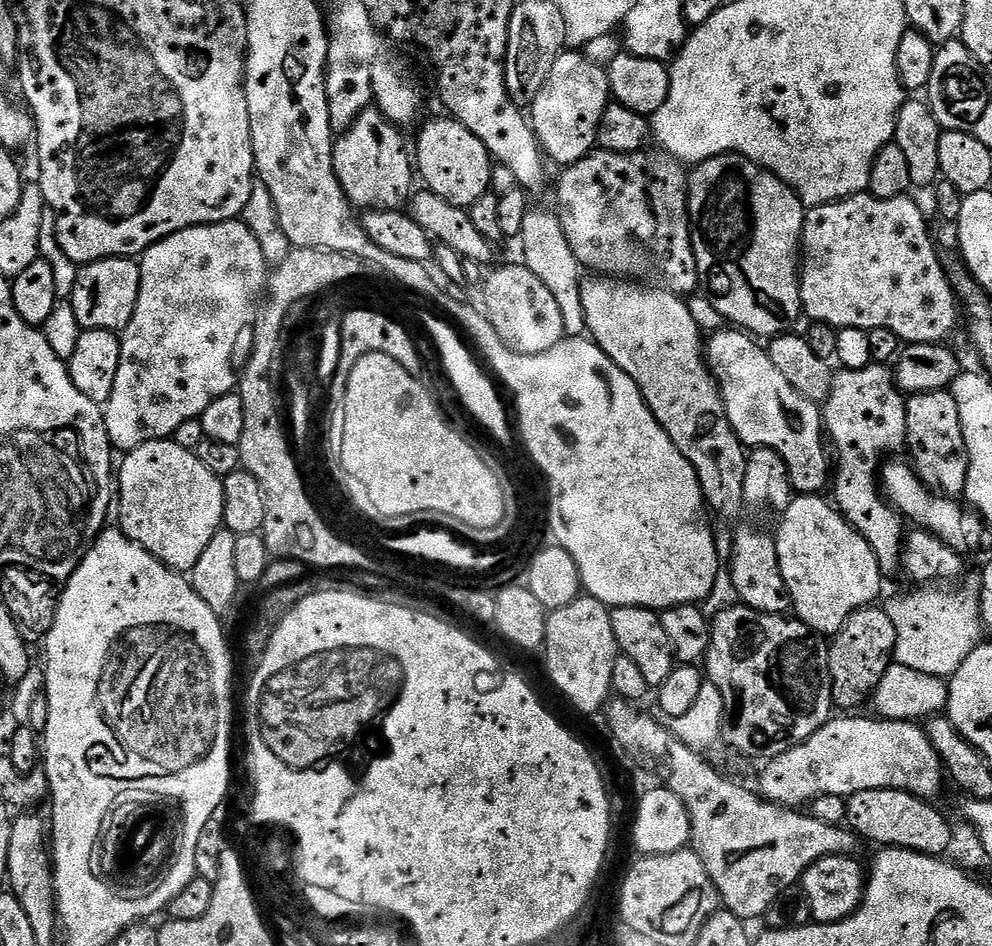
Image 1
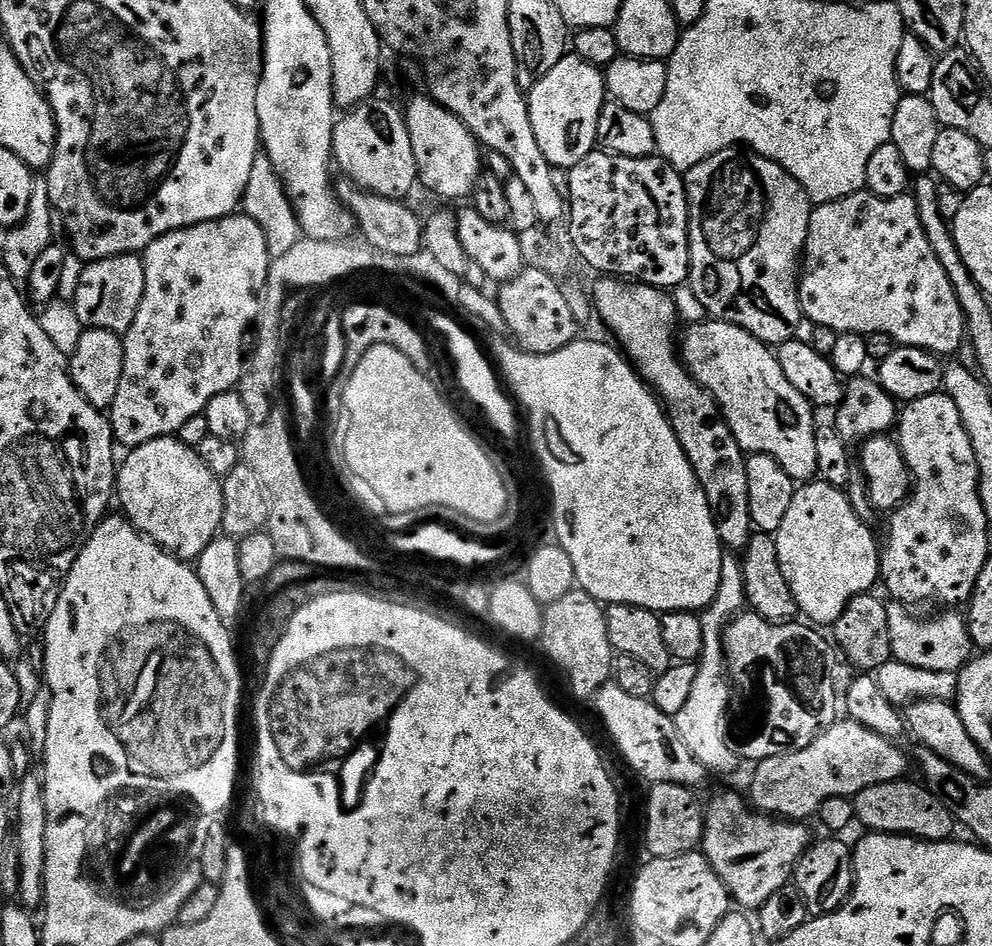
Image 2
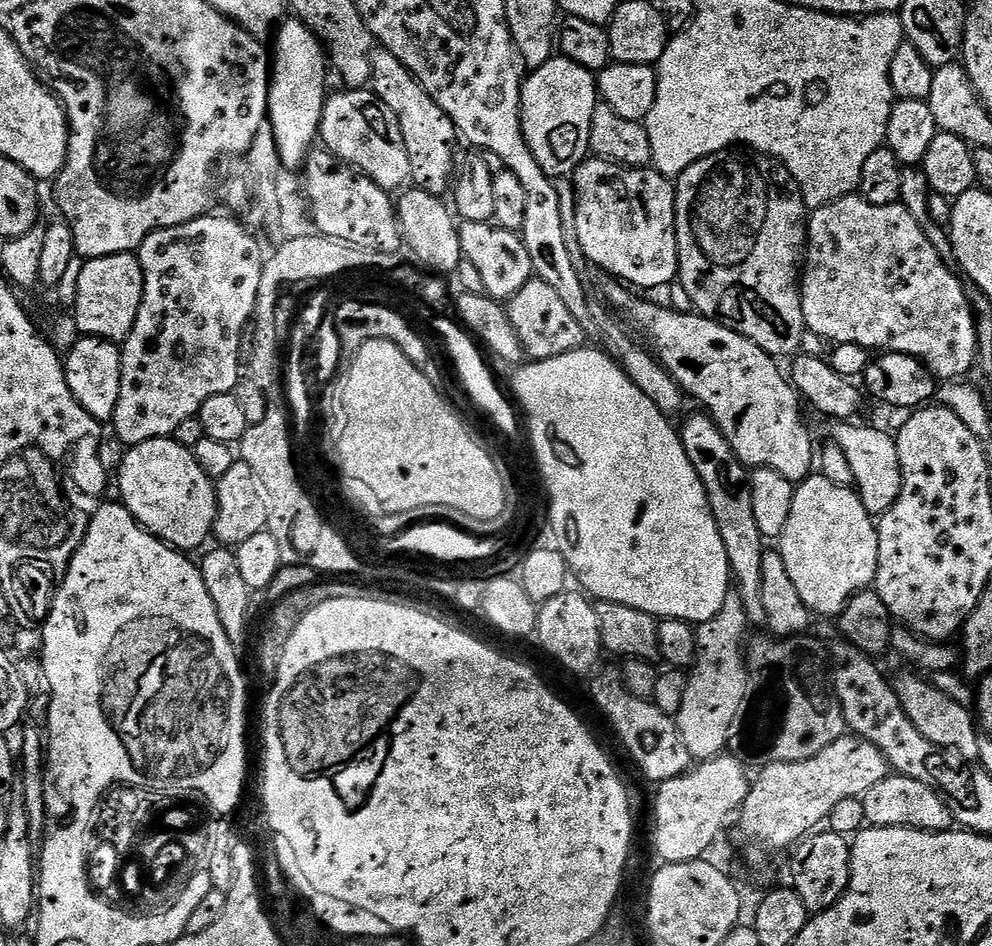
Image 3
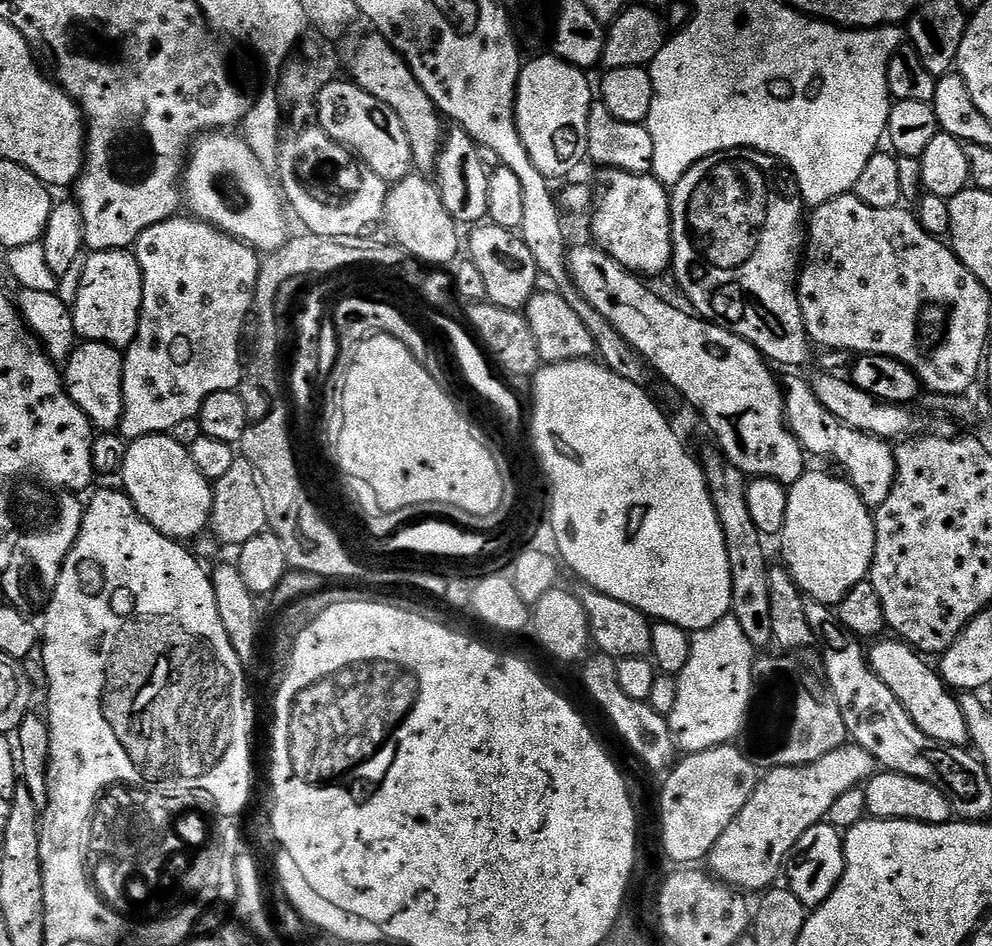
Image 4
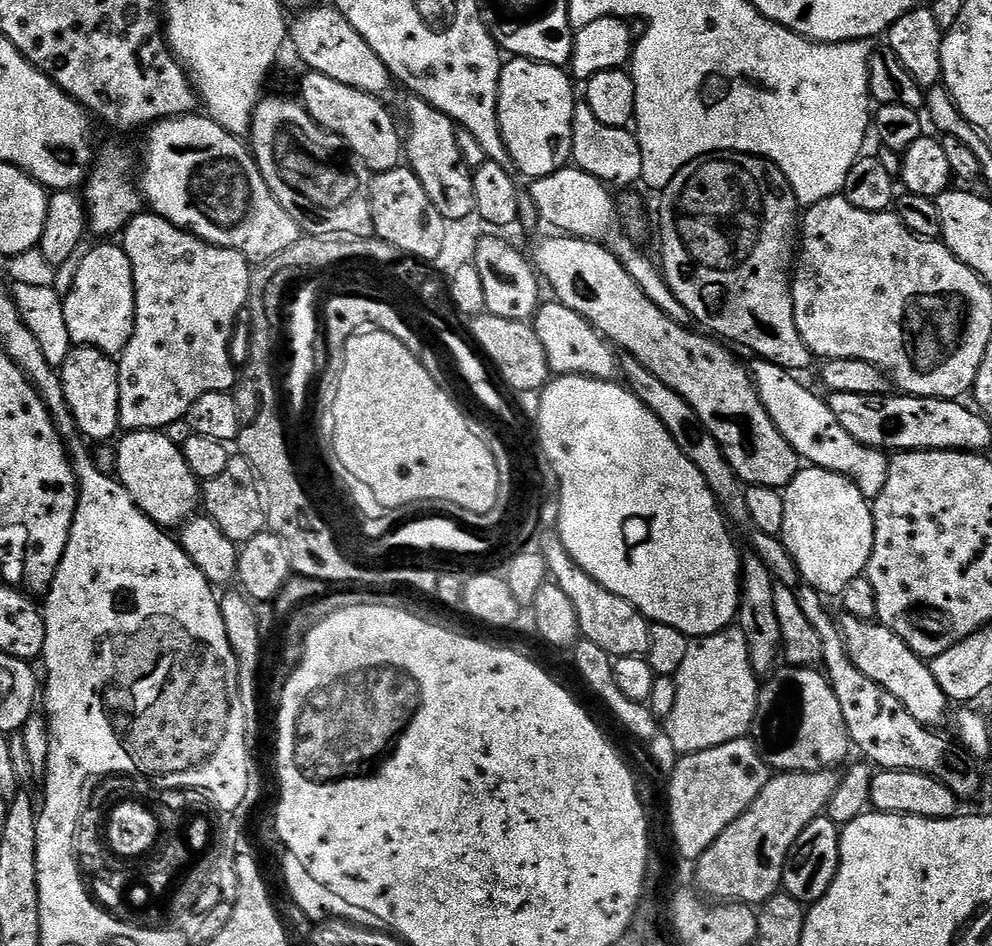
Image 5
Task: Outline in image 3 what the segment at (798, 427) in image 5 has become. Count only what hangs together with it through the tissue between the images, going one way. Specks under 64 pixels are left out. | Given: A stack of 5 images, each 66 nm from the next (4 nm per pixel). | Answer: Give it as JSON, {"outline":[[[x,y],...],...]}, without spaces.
{"outline":[[[840,422],[835,425],[832,436],[856,479],[855,487],[866,510],[874,518],[884,515],[898,498],[902,490],[902,466],[898,462],[895,435],[890,431],[883,432],[880,428],[867,428],[861,422]]]}

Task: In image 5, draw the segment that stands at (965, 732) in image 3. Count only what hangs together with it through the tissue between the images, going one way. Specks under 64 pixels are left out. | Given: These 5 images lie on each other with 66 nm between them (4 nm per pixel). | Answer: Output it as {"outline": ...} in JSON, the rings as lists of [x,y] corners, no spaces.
{"outline":[[[847,614],[841,615],[838,620],[840,633],[844,636],[846,650],[858,670],[866,674],[866,678],[874,678],[882,690],[890,690],[906,710],[922,726],[933,730],[939,729],[940,723],[948,716],[950,702],[946,694],[942,694],[942,686],[938,686],[938,681],[934,679],[934,674],[928,669],[928,660],[925,657],[914,654],[894,630],[890,630],[886,625],[873,622],[872,620],[860,620],[856,616]]]}

